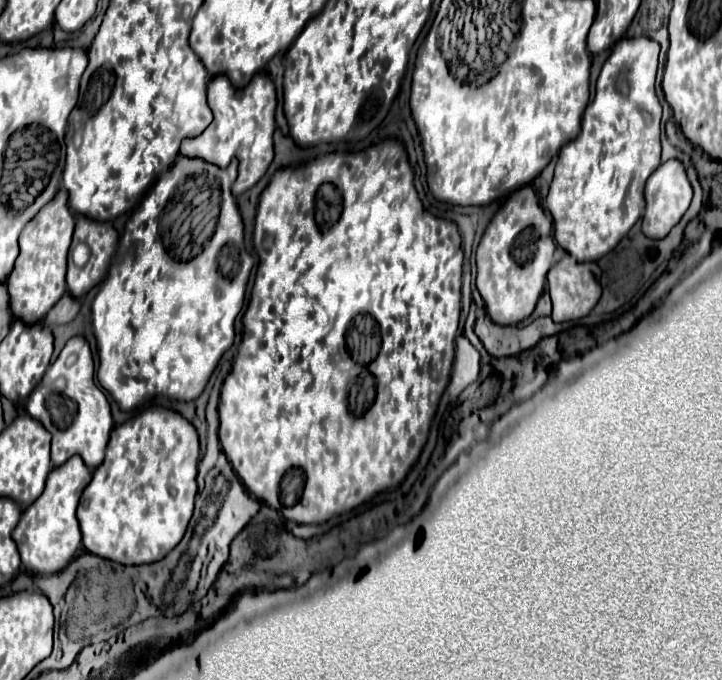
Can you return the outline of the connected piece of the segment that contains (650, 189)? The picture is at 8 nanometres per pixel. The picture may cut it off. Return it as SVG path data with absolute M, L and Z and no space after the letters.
M671 159L667 163L661 163L659 169L649 177L647 187L645 187L645 215L643 215L643 233L649 239L663 239L667 237L667 233L681 221L683 213L689 209L693 197L693 189L691 183L685 175L685 169L681 165L681 161Z

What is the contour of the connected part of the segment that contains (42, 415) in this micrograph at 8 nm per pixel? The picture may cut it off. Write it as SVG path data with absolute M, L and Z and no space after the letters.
M73 337L67 341L57 361L47 369L43 381L27 399L27 413L43 423L43 427L53 435L53 467L63 465L73 455L81 455L91 471L95 471L103 463L109 433L113 429L113 419L107 397L93 381L93 357L89 343L83 337Z

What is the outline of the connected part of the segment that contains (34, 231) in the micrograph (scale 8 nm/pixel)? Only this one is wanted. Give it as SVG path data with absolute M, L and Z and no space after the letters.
M59 189L55 199L49 201L37 213L37 217L27 223L27 227L19 237L21 253L5 285L11 295L11 303L9 303L11 313L15 319L23 321L25 325L43 321L43 317L63 297L67 289L65 273L67 273L67 253L73 237L73 227L75 227L75 219L67 207L67 191Z

